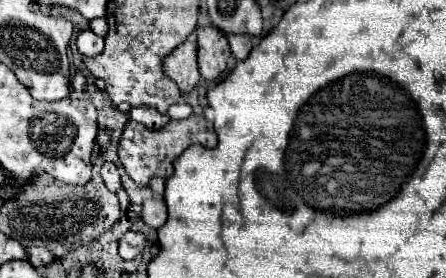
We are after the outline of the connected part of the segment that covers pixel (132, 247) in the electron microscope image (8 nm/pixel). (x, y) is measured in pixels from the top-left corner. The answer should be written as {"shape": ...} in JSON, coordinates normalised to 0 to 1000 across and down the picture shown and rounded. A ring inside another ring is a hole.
{"shape":[[[287,827],[265,871],[265,906],[278,935],[300,935],[323,899],[323,885],[327,885],[327,849],[314,835]]]}

